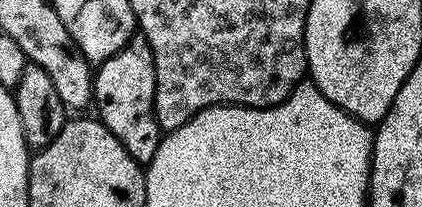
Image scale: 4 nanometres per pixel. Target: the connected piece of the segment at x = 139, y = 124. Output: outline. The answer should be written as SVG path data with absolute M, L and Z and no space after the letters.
M142 34L132 36L131 41L120 52L113 54L102 64L98 65L93 72L93 108L96 108L97 118L108 128L129 150L129 154L141 165L151 163L153 154L157 154L157 146L161 139L159 124L155 120L154 110L155 94L155 63L151 53L151 44Z

